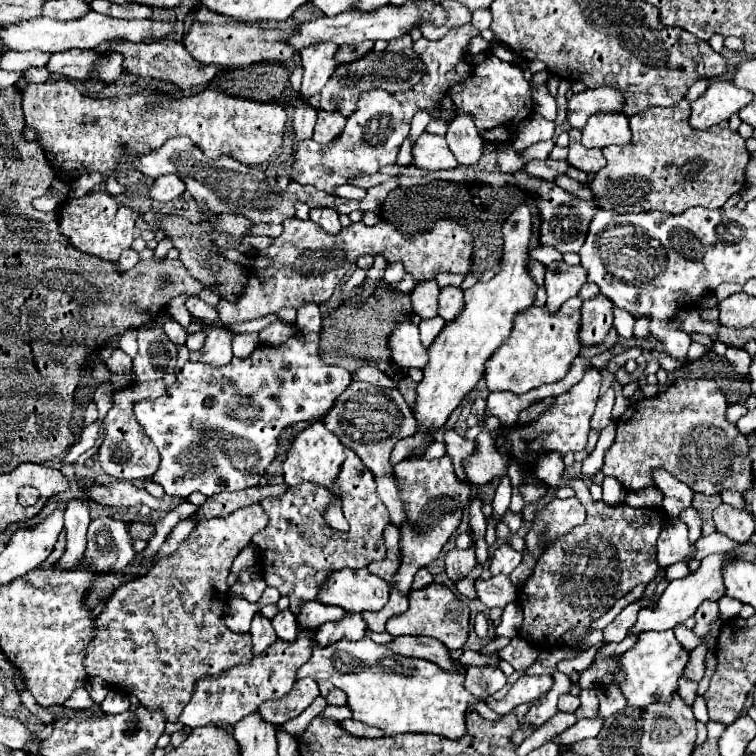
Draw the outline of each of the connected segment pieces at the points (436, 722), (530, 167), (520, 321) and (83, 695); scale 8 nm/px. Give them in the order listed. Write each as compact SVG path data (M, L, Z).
M369 638L359 642L339 640L327 648L315 646L309 662L297 670L297 678L305 676L333 682L333 686L347 694L353 718L381 728L385 736L423 732L459 740L467 734L467 708L485 708L481 700L465 690L465 674L443 672L443 668L435 668L429 660L391 654L391 650Z
M551 158L547 160L531 160L523 166L523 170L529 174L529 176L537 176L537 178L543 178L543 180L549 180L553 182L557 174L565 174L567 172L567 162L555 162Z
M575 296L567 300L563 304L563 310L557 314L549 314L545 308L537 308L537 306L519 312L519 316L515 316L515 324L509 340L503 346L499 346L497 352L489 358L485 370L487 390L489 392L509 390L515 394L523 394L543 384L561 380L581 348L577 338L579 324L581 324L579 308L581 308L581 298Z
M77 690L67 702L65 702L65 706L69 706L69 708L89 708L89 706L93 706L95 702L89 698L89 694L87 694L87 690Z

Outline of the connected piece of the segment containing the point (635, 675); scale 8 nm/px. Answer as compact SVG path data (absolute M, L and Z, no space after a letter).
M673 630L641 632L635 646L619 656L613 680L619 684L629 706L645 708L649 702L669 702L671 694L677 690L677 678L687 666L687 660L689 652L683 652L683 646L675 638Z

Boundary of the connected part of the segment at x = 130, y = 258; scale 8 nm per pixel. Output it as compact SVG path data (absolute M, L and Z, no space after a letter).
M133 248L125 250L125 252L121 254L121 258L117 260L119 270L129 270L129 268L133 268L137 262L139 262L139 252L137 252L137 250L133 250Z

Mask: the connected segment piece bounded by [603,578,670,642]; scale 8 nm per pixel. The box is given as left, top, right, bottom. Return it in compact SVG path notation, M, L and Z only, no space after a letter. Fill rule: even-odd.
M665 578L657 585L655 594L653 594L651 598L641 600L641 602L633 602L633 604L629 604L627 608L623 608L621 614L619 614L607 628L603 628L603 640L605 640L605 642L621 642L621 640L627 636L627 630L635 624L637 612L639 612L643 606L655 602L655 600L659 598L659 594L664 592L669 583L669 580Z

